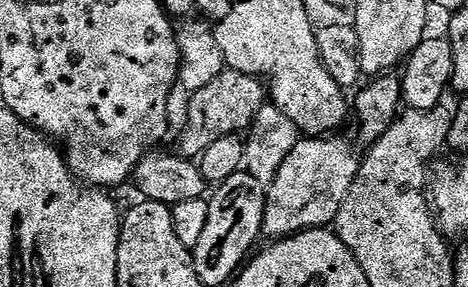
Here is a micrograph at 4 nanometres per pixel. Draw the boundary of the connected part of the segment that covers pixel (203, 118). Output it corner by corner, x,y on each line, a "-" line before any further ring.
224,69
211,84
204,85
190,96
187,124
179,130
181,157
190,160
200,159
201,154
207,152
211,144
215,144
215,140
223,140
223,136
228,134
240,135
248,131
256,114
266,103
267,86
262,79
238,70

